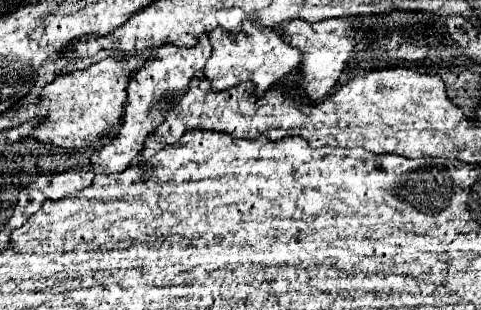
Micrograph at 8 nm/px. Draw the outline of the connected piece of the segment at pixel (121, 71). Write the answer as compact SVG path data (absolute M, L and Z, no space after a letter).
M108 56L84 70L62 74L46 84L42 90L42 104L36 112L36 116L44 118L44 122L40 122L30 136L62 148L98 146L106 134L120 126L126 106L126 86L139 63L141 60L138 56L121 60Z

